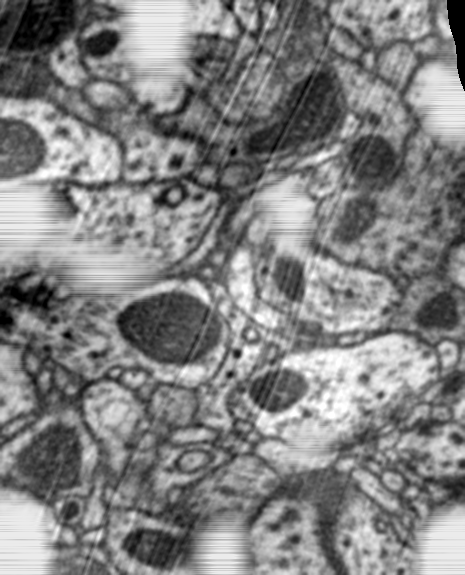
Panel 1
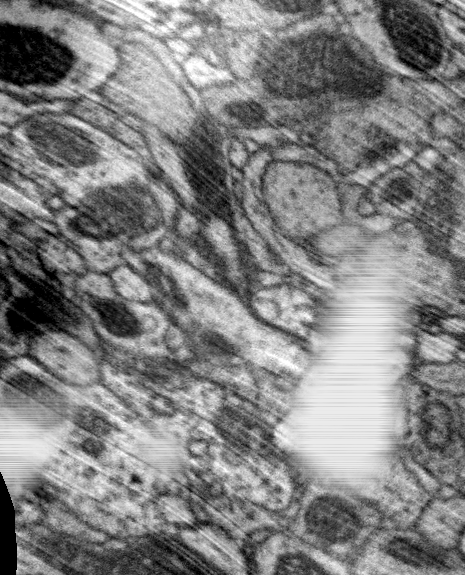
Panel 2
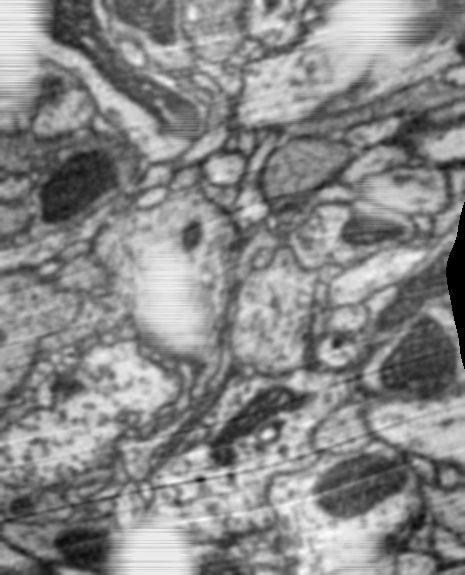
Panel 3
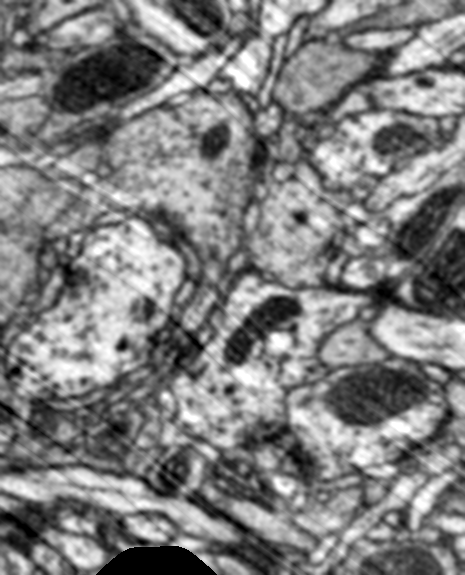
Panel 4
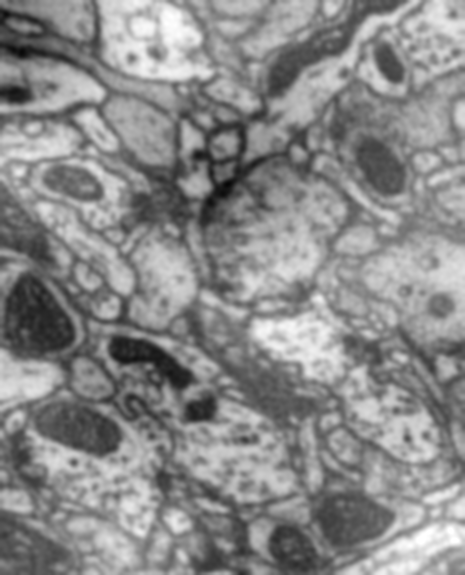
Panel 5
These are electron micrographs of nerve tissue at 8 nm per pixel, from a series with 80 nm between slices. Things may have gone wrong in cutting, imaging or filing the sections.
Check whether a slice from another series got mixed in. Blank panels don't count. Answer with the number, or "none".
1

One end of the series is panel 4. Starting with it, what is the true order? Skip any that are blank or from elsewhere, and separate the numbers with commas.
4, 3, 5, 2

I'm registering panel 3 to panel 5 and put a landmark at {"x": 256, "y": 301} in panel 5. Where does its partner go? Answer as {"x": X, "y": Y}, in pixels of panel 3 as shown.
{"x": 188, "y": 348}

